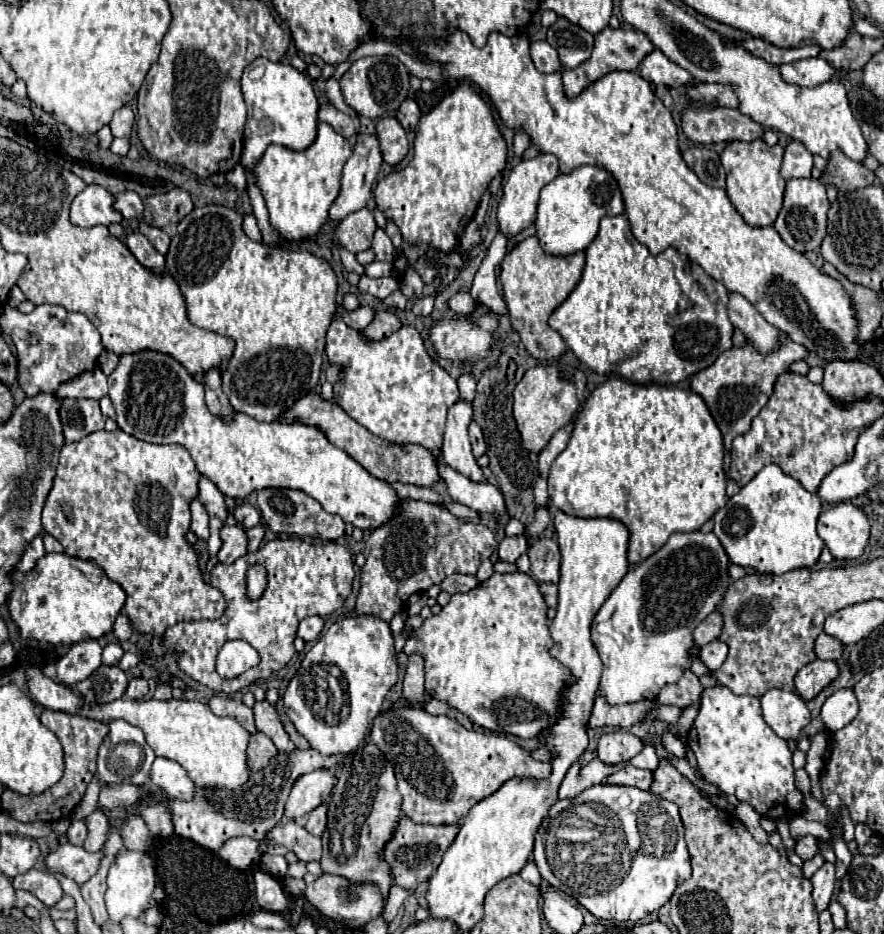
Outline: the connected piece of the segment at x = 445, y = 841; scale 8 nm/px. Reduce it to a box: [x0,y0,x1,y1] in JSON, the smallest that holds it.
[381,816,459,890]

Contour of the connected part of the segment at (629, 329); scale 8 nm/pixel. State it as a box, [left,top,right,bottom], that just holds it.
[549,214,733,384]

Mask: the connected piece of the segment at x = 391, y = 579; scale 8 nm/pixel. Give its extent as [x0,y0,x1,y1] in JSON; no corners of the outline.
[357,498,495,622]

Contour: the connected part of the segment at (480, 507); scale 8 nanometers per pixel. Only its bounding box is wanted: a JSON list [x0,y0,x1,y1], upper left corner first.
[435,450,505,516]

